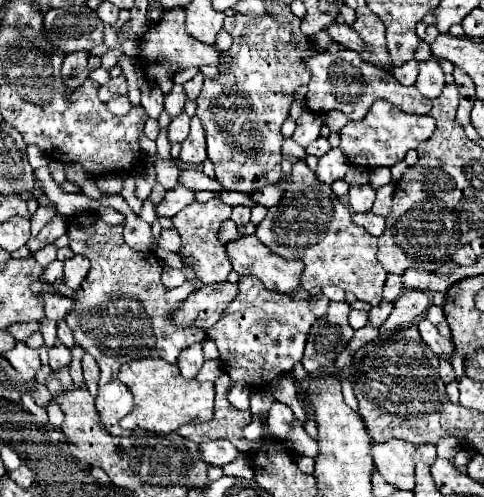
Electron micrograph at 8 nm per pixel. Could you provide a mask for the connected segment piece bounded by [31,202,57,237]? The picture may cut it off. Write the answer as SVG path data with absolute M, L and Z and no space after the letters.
M52 202L48 206L39 206L34 215L31 216L31 236L36 237L44 224L50 221L57 213Z

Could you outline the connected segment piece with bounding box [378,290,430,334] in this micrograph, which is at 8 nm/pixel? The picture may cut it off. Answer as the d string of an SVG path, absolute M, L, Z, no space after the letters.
M410 290L404 292L404 296L400 296L394 302L394 310L392 314L386 318L386 322L380 326L380 334L386 334L390 330L398 330L398 328L406 328L410 322L414 322L420 314L426 312L426 308L430 306L430 298L426 292L418 292L418 290Z

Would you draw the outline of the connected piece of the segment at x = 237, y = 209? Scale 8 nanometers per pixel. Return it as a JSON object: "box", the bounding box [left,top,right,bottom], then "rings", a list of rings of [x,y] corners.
{"box":[232,206,250,226],"rings":[[[234,206],[232,210],[232,220],[236,222],[236,226],[244,226],[250,222],[250,208],[246,206]]]}

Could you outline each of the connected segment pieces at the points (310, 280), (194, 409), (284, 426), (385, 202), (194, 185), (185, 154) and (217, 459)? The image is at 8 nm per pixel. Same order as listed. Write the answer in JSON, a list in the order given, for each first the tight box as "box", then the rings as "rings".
[{"box":[256,158,388,306],"rings":[[[304,158],[296,160],[290,180],[292,184],[288,184],[280,206],[268,208],[266,218],[256,226],[260,242],[282,258],[296,258],[306,264],[302,274],[304,290],[310,292],[312,288],[334,284],[342,290],[350,290],[358,300],[378,306],[388,274],[376,258],[376,238],[352,224],[350,210],[338,200],[330,186],[318,182]]]},{"box":[118,358,214,434],"rings":[[[160,358],[132,360],[122,364],[118,378],[134,394],[134,408],[124,420],[120,420],[122,428],[128,430],[142,428],[150,432],[170,434],[176,432],[182,424],[206,422],[214,416],[214,384],[198,382],[196,378],[192,380],[182,378],[176,364],[168,364]]]},{"box":[268,402,294,440],"rings":[[[274,402],[270,412],[268,412],[268,428],[272,430],[272,434],[276,438],[284,440],[284,438],[288,438],[288,434],[292,430],[292,424],[294,424],[292,410],[282,402]]]},{"box":[372,184,394,216],"rings":[[[386,184],[386,186],[378,188],[372,212],[378,214],[378,216],[388,216],[388,210],[392,206],[392,196],[394,196],[394,186],[392,184]]]},{"box":[178,168,222,192],"rings":[[[192,168],[182,170],[178,180],[182,180],[188,188],[192,188],[196,192],[198,190],[210,190],[210,192],[220,192],[222,190],[222,186],[220,186],[220,182],[216,178],[210,178],[204,172],[198,172],[198,170],[192,170]]]},{"box":[180,116,206,164],"rings":[[[198,116],[192,118],[190,134],[188,134],[188,138],[182,142],[182,154],[180,154],[180,160],[182,160],[182,162],[188,162],[188,164],[202,164],[202,162],[206,160],[204,128],[202,128]]]},{"box":[200,440,240,466],"rings":[[[214,440],[208,444],[200,444],[200,450],[202,450],[204,462],[214,466],[224,466],[240,454],[228,440]]]}]

